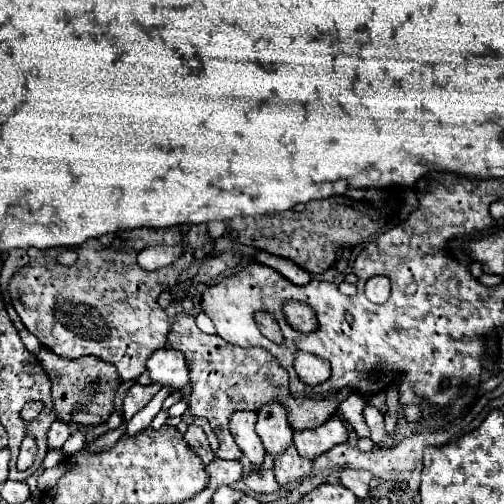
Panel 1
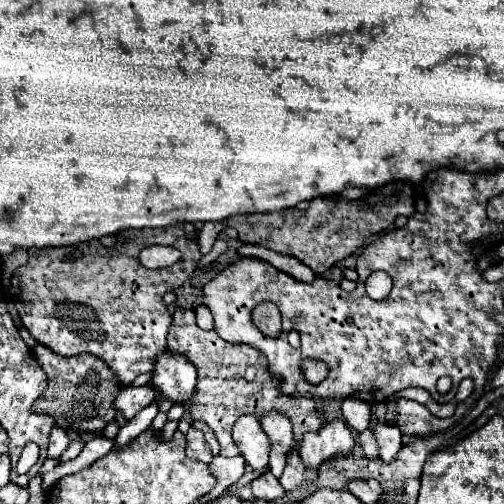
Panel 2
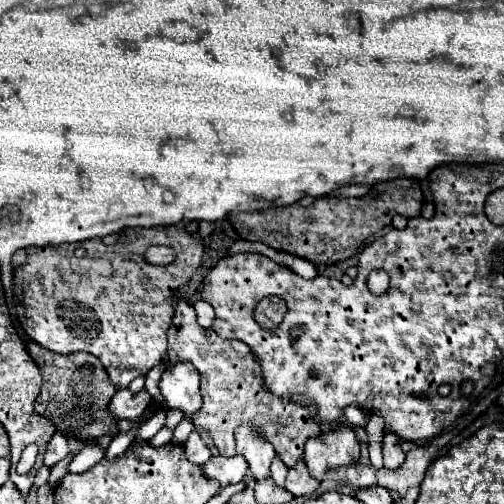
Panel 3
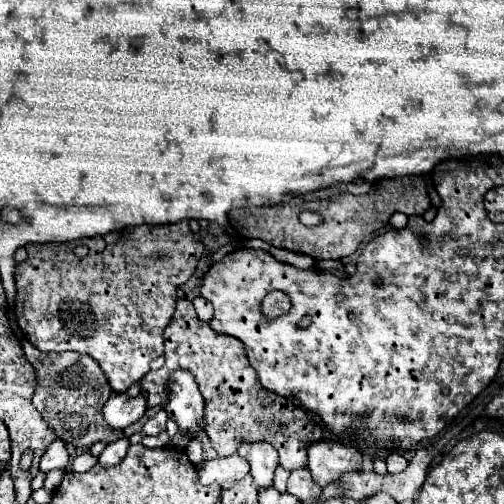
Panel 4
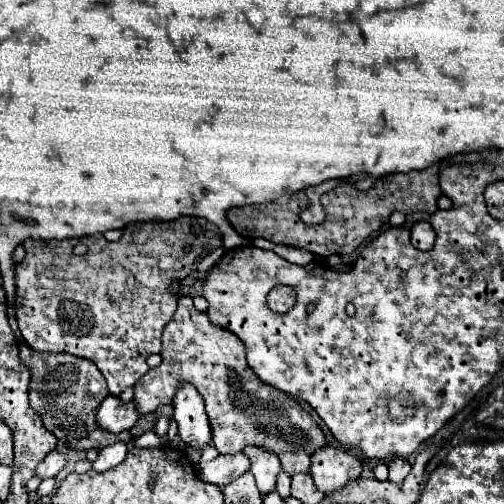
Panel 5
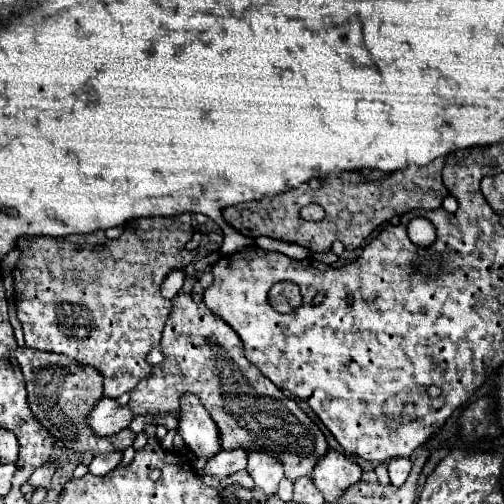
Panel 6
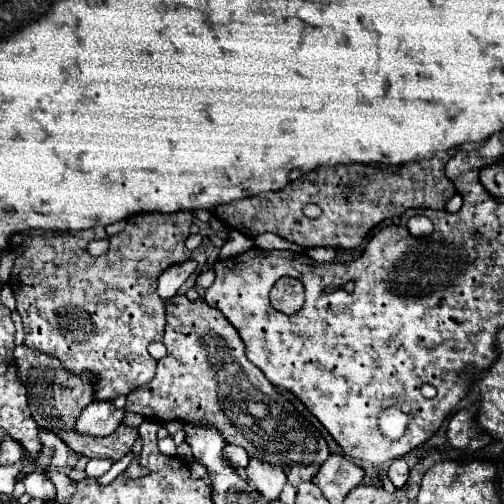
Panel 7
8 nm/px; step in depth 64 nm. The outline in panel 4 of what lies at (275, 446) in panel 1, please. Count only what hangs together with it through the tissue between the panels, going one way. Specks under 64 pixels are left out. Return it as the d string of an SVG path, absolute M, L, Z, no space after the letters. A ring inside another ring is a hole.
M278 466L276 468L276 474L274 474L274 488L278 490L278 492L286 492L286 482L288 482L288 476L290 476L290 472L288 470L284 470L282 466Z

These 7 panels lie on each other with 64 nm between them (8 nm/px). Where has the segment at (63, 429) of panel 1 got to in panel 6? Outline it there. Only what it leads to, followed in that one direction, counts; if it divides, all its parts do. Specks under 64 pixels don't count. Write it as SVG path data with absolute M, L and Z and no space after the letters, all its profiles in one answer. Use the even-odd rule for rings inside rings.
M48 462L48 464L40 466L40 468L28 478L28 484L32 484L34 490L38 490L38 488L50 488L52 474L54 474L54 464Z

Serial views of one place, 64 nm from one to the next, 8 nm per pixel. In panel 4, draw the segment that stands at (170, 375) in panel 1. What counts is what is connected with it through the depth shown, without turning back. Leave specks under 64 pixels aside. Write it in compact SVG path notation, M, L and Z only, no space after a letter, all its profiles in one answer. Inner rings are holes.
M174 372L168 382L170 398L166 404L168 416L178 424L188 438L204 434L204 398L190 372Z

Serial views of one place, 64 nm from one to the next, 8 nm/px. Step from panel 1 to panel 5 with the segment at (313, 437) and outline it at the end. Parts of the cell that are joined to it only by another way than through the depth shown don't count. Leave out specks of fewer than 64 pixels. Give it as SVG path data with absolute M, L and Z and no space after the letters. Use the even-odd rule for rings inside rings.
M326 444L322 450L312 454L310 474L316 488L324 496L340 490L344 484L348 484L348 480L360 478L360 472L362 464L350 450Z

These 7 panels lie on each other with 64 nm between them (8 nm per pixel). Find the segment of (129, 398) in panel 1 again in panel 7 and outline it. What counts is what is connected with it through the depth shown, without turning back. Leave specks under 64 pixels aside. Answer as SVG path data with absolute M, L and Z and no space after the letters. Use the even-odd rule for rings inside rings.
M92 402L76 418L74 432L88 436L112 434L124 418L124 410L116 410L112 402Z

